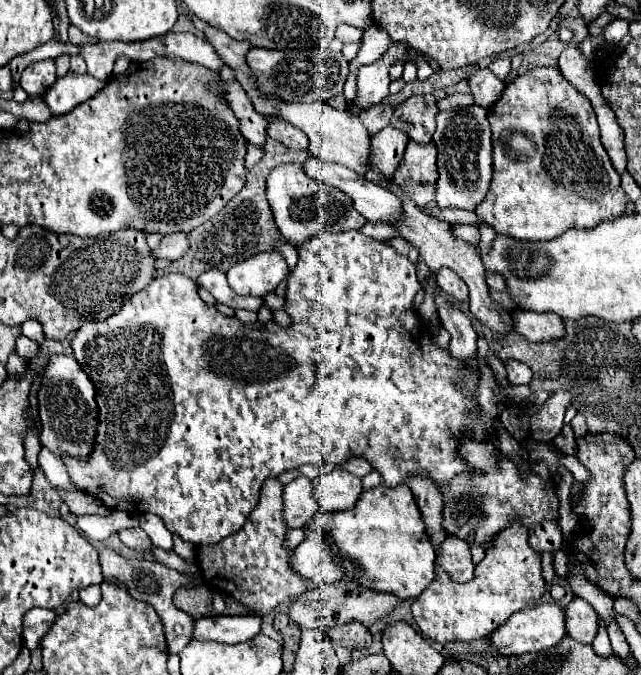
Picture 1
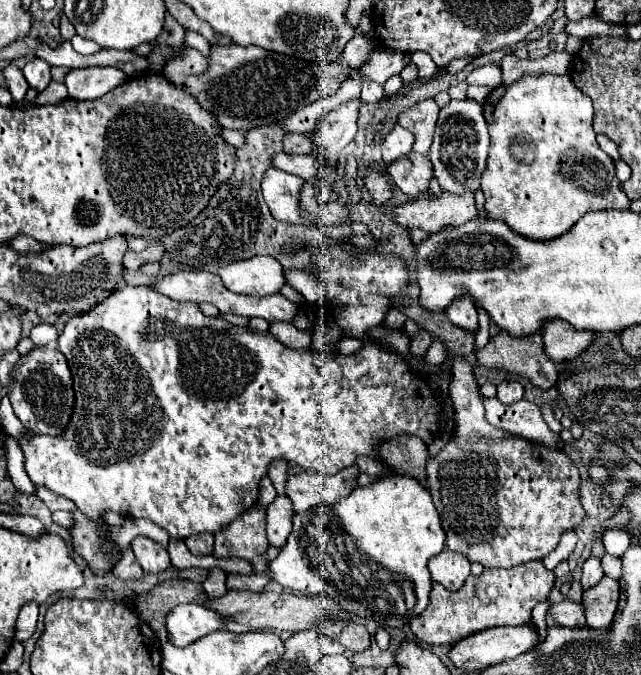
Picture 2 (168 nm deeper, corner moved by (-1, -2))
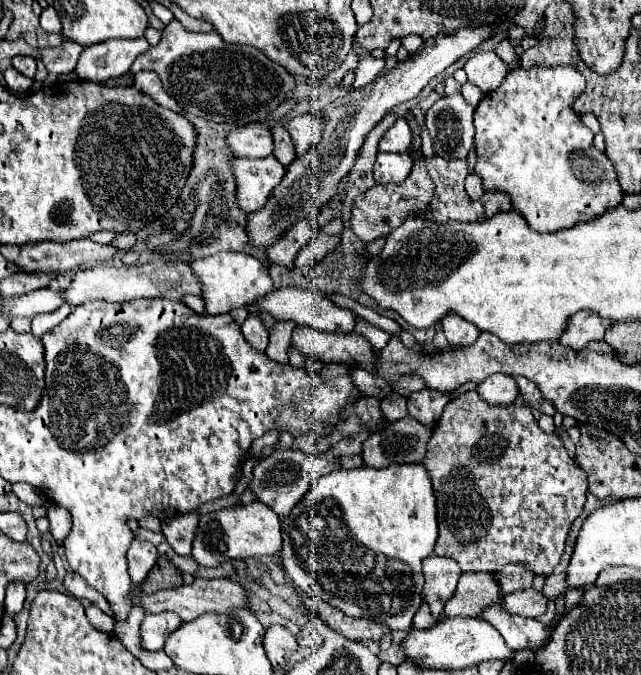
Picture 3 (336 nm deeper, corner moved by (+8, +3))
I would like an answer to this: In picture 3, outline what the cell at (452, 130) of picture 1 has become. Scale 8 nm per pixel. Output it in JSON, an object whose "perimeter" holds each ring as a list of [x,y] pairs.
{"perimeter":[[[461,94],[439,98],[425,116],[433,150],[445,160],[467,160],[473,148],[473,106]]]}

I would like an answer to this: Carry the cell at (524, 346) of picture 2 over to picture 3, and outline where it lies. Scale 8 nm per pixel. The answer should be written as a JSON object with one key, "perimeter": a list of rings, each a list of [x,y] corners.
{"perimeter":[[[513,376],[513,380],[517,382],[521,396],[525,398],[525,402],[527,402],[531,408],[537,408],[539,412],[549,414],[549,416],[555,414],[555,406],[553,406],[553,404],[547,404],[547,400],[543,400],[543,396],[541,396],[537,384],[533,384],[531,380],[527,380],[527,378],[523,378],[523,376]]]}

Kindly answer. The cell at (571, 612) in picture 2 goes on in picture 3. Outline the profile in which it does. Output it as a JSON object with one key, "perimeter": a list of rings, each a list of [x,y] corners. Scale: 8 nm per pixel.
{"perimeter":[[[527,588],[527,590],[517,590],[507,594],[503,600],[503,606],[507,608],[507,612],[539,618],[541,614],[547,612],[547,598],[543,596],[543,592],[535,588]]]}

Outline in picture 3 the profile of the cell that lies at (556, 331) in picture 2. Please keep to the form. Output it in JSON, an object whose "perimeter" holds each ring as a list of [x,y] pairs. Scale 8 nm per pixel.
{"perimeter":[[[577,312],[569,318],[567,328],[559,336],[559,344],[571,350],[581,350],[591,340],[603,340],[605,330],[611,324],[611,320],[599,320],[599,316],[595,316],[593,312]]]}

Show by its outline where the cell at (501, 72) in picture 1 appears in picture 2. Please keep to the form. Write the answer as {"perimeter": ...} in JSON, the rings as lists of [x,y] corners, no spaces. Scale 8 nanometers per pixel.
{"perimeter":[[[482,65],[482,67],[476,67],[474,71],[470,71],[470,75],[466,77],[466,81],[470,85],[498,87],[502,83],[502,79],[500,79],[500,67],[498,65]]]}

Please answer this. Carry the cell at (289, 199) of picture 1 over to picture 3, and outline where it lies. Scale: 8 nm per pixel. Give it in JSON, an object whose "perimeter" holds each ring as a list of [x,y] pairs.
{"perimeter":[[[275,156],[267,158],[237,158],[235,178],[239,188],[239,206],[247,212],[257,212],[267,204],[273,188],[283,180],[285,166]]]}

